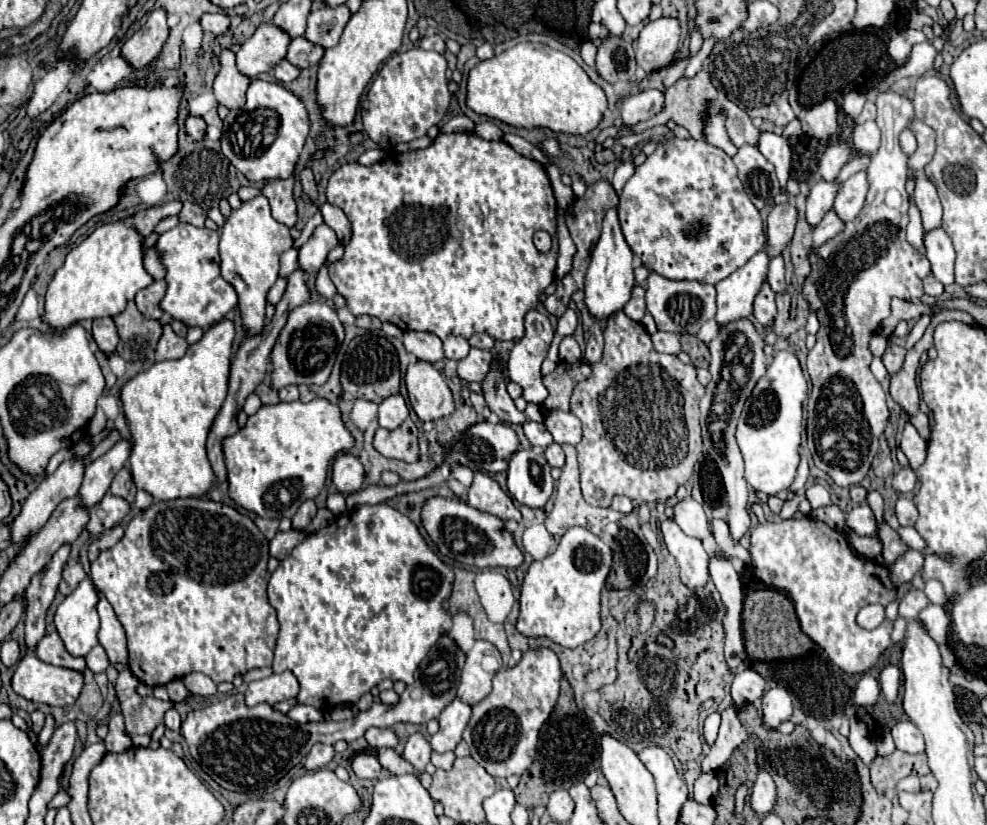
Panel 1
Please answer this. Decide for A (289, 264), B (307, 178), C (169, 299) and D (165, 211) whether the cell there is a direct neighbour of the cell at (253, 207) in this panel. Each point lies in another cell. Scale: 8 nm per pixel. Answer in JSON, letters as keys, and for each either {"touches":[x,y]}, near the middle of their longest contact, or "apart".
{"A":{"touches":[279,259]},"B":"apart","C":{"touches":[221,273]},"D":"apart"}

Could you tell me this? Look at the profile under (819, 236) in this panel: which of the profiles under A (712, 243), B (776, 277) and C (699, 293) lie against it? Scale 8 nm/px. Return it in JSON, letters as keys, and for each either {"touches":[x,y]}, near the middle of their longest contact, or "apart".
{"A":"apart","B":"apart","C":"apart"}

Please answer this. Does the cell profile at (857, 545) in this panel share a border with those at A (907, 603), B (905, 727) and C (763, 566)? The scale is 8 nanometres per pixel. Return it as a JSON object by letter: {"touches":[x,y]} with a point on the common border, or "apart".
{"A":"apart","B":"apart","C":{"touches":[855,551]}}

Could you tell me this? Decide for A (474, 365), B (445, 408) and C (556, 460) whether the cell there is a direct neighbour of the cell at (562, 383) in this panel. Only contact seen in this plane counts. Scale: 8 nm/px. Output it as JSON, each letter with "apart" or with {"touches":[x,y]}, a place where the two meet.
{"A":"apart","B":"apart","C":"apart"}

